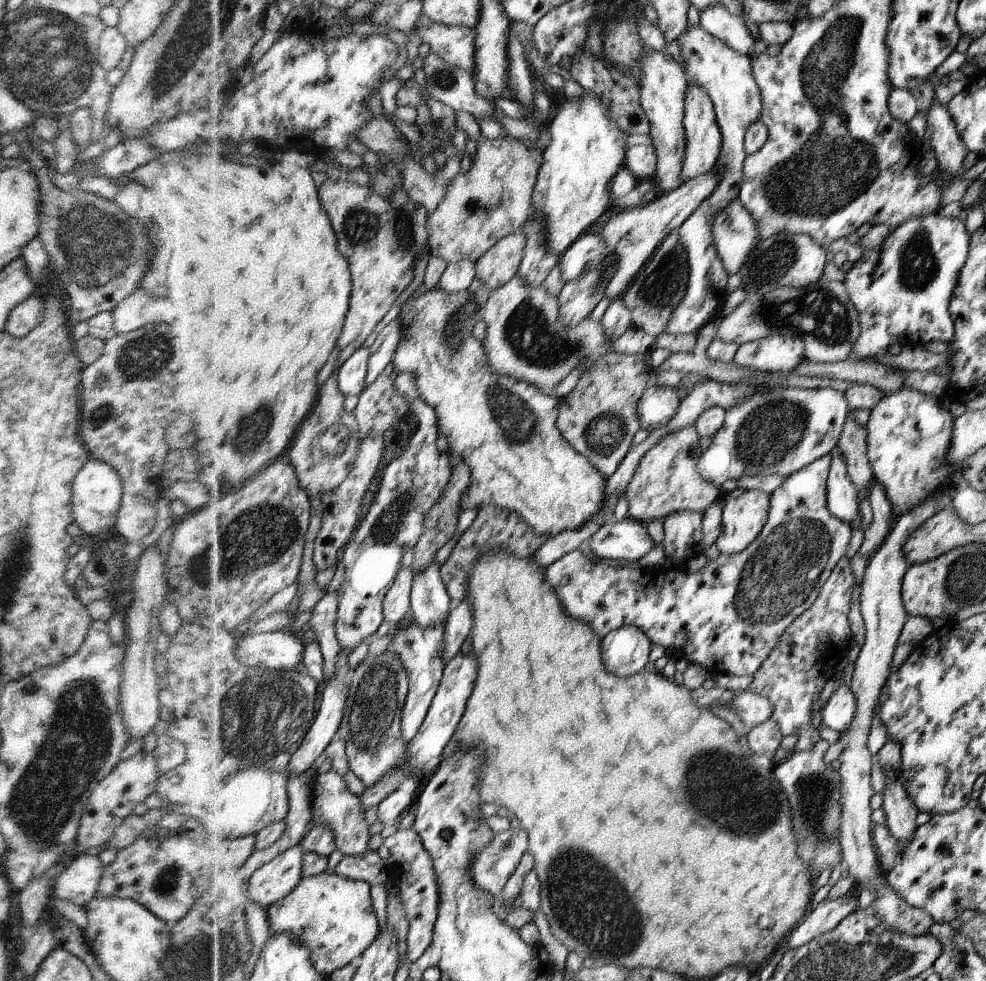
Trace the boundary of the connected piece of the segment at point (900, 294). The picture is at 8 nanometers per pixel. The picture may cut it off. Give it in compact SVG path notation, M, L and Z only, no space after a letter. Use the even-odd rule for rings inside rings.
M936 210L924 218L918 216L906 219L901 225L891 229L882 244L865 250L843 280L843 290L846 290L853 305L857 307L862 326L852 356L878 360L884 353L888 353L888 347L894 342L914 347L922 347L931 340L942 340L950 344L956 332L956 322L949 305L952 304L953 294L960 280L960 270L964 268L966 258L969 258L970 241L962 220L958 220L958 217L944 217Z

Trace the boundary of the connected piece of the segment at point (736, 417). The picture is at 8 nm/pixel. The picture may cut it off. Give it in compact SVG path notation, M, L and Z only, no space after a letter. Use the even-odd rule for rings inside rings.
M788 387L755 393L751 399L726 412L725 424L701 454L699 473L716 486L729 478L738 480L748 475L792 476L835 450L849 411L845 394L832 388Z

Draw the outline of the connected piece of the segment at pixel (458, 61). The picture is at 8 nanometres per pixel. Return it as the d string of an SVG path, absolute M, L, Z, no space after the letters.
M424 14L416 19L418 26L415 34L429 43L432 52L442 55L450 64L458 68L469 70L473 74L475 69L475 32L462 25L447 25L440 21L433 21Z

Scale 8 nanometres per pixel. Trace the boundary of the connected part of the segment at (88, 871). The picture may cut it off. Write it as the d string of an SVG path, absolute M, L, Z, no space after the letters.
M78 855L59 874L52 896L84 907L95 897L103 868L98 856Z

